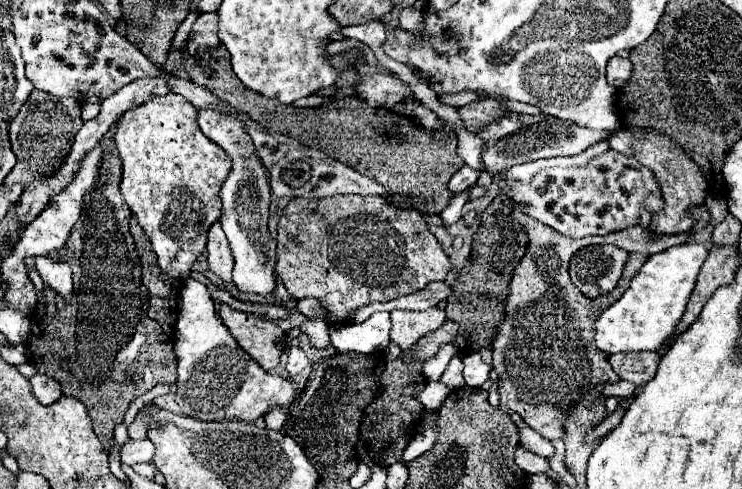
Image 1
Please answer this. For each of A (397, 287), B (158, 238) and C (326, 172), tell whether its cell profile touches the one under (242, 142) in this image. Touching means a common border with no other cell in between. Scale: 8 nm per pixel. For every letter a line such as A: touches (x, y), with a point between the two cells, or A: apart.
A: touches (276, 257)
B: touches (226, 155)
C: touches (257, 153)

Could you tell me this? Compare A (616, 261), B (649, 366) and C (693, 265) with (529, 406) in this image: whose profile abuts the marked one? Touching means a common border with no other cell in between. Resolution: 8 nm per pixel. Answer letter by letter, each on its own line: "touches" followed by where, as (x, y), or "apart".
A: touches (618, 280)
B: touches (613, 369)
C: touches (628, 287)

